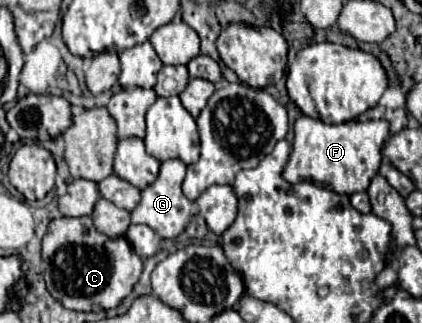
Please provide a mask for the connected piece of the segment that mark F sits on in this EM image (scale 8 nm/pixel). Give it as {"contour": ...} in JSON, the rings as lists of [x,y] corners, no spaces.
{"contour":[[[301,115],[295,121],[295,137],[293,137],[293,145],[291,145],[291,155],[289,155],[289,163],[283,171],[283,177],[289,183],[299,183],[299,181],[315,181],[315,183],[327,183],[329,189],[333,189],[335,193],[357,193],[357,191],[367,191],[371,177],[377,173],[379,163],[381,163],[381,147],[389,135],[389,125],[387,121],[347,121],[341,125],[325,125],[319,119],[311,119],[307,115]]]}

